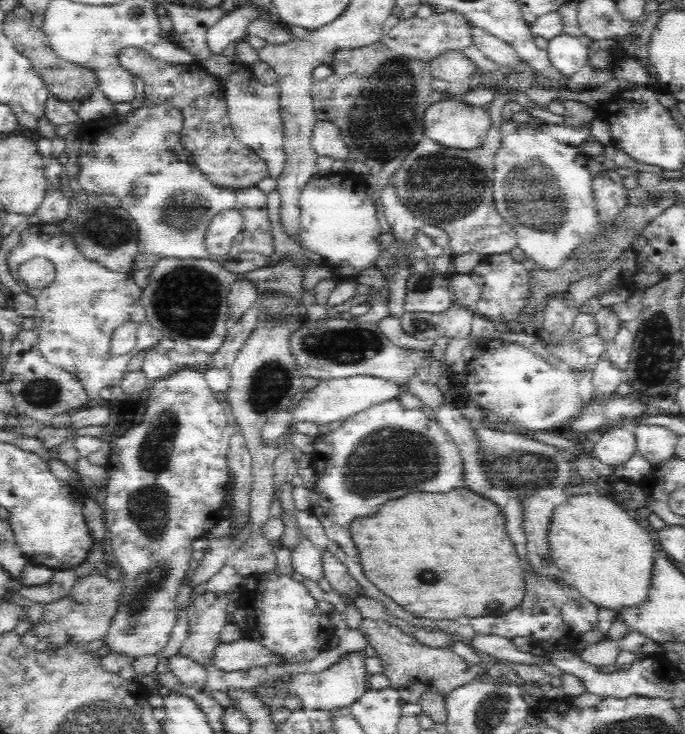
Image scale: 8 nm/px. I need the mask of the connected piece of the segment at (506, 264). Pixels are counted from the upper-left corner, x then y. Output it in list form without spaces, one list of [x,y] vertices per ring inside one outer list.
[[[500,254],[500,256],[492,256],[488,264],[476,266],[470,274],[474,278],[474,282],[480,286],[480,300],[476,302],[476,314],[488,320],[494,320],[496,324],[502,324],[504,320],[512,324],[512,320],[516,322],[518,316],[522,314],[522,310],[526,310],[526,302],[530,300],[530,270],[522,264],[516,262],[510,254]]]

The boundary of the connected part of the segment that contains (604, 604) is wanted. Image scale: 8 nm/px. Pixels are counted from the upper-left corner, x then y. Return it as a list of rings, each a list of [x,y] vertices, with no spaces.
[[[592,490],[558,506],[548,526],[548,548],[566,586],[576,588],[596,608],[608,608],[618,614],[620,608],[646,602],[654,576],[654,542],[638,524],[638,518],[608,500],[608,494]]]

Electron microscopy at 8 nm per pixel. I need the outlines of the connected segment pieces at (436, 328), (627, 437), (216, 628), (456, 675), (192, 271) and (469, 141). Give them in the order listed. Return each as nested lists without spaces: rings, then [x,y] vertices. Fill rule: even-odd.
[[[452,304],[450,310],[442,314],[412,314],[404,312],[400,322],[402,330],[418,340],[428,338],[450,338],[450,340],[468,340],[472,332],[472,322],[476,314],[468,308],[460,308],[458,304]]]
[[[616,428],[596,438],[592,458],[616,468],[626,464],[630,458],[634,458],[636,452],[638,452],[636,432],[632,428]]]
[[[204,592],[196,596],[188,608],[188,638],[180,648],[180,656],[198,662],[204,670],[214,670],[212,660],[220,644],[220,632],[232,622],[226,606],[238,598],[238,592],[214,594]]]
[[[362,620],[360,628],[358,628],[368,646],[372,646],[378,654],[378,658],[382,660],[384,666],[384,674],[390,680],[390,688],[408,688],[412,686],[414,680],[418,680],[420,684],[428,684],[430,688],[434,688],[438,694],[446,696],[452,690],[472,682],[476,676],[482,676],[482,672],[488,672],[486,666],[478,666],[478,664],[468,664],[464,658],[456,656],[450,648],[430,648],[420,644],[412,634],[404,634],[400,628],[390,626],[388,622],[382,620]]]
[[[160,258],[150,270],[152,272],[148,276],[148,284],[142,290],[140,304],[144,304],[152,328],[160,330],[174,342],[186,342],[202,360],[214,356],[228,336],[228,294],[238,274],[228,272],[214,260],[198,258]]]
[[[450,98],[444,102],[430,104],[424,114],[424,136],[430,140],[446,146],[446,148],[460,148],[460,150],[472,150],[484,144],[484,138],[488,136],[492,118],[488,116],[486,108],[476,108],[470,104],[464,104],[462,98]]]

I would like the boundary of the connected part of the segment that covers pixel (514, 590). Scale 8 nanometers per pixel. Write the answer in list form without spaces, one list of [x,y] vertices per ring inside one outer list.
[[[452,490],[450,494],[426,494],[426,492],[412,492],[400,500],[390,500],[386,502],[378,514],[374,514],[372,518],[356,518],[350,524],[350,532],[352,532],[352,540],[354,546],[358,550],[358,562],[362,564],[362,570],[366,574],[366,580],[370,580],[380,592],[384,592],[386,596],[390,596],[396,604],[400,604],[400,608],[408,610],[410,614],[414,614],[414,618],[428,618],[428,620],[456,620],[460,616],[466,618],[496,618],[496,616],[504,616],[510,610],[514,610],[516,606],[522,604],[524,600],[524,576],[522,576],[522,568],[520,568],[520,558],[516,556],[516,548],[512,548],[512,540],[508,540],[508,532],[504,532],[504,510],[500,506],[496,506],[492,500],[482,498],[480,494],[474,494],[470,490]]]

